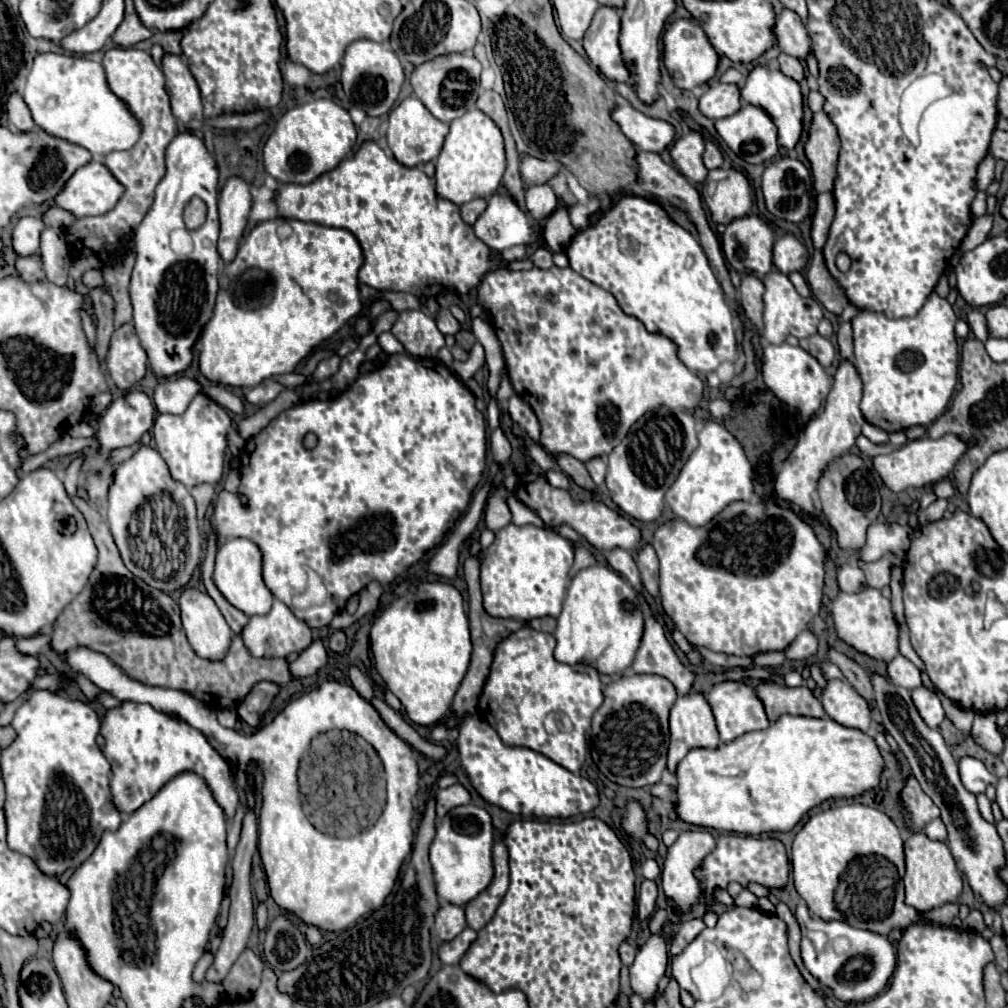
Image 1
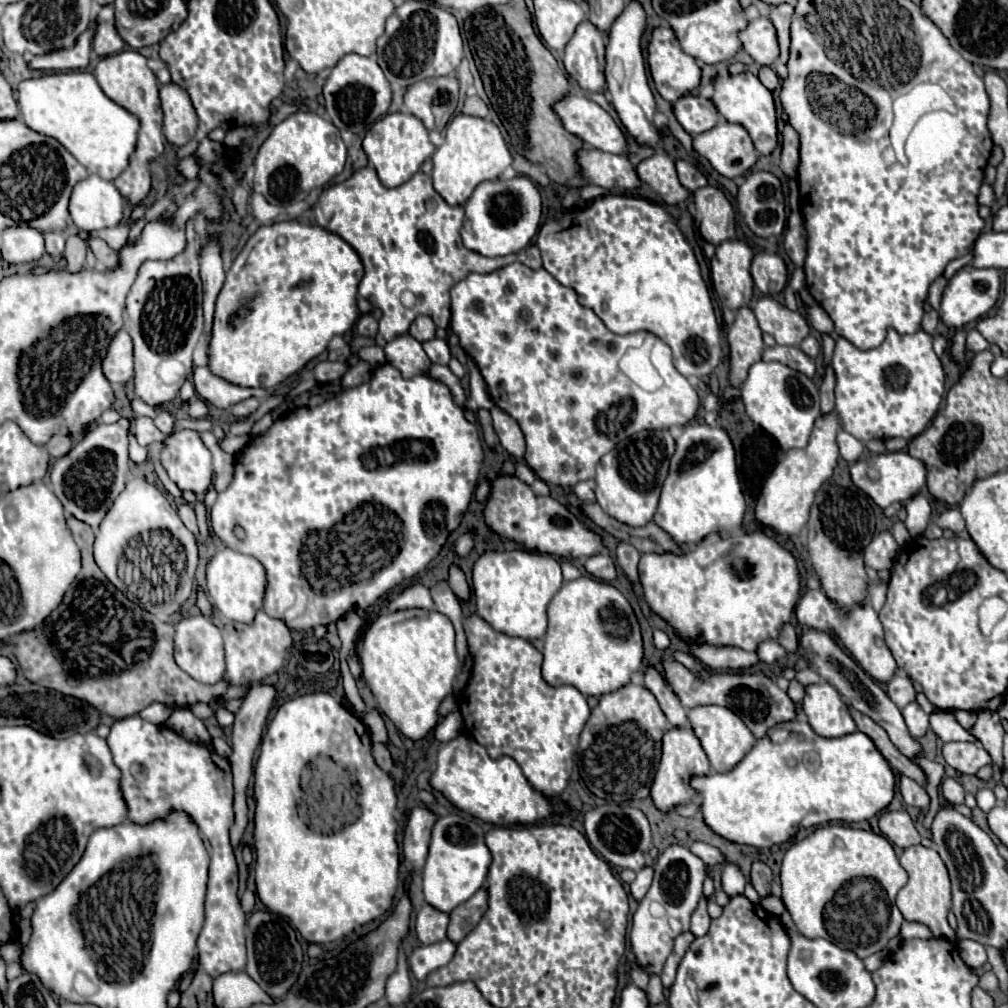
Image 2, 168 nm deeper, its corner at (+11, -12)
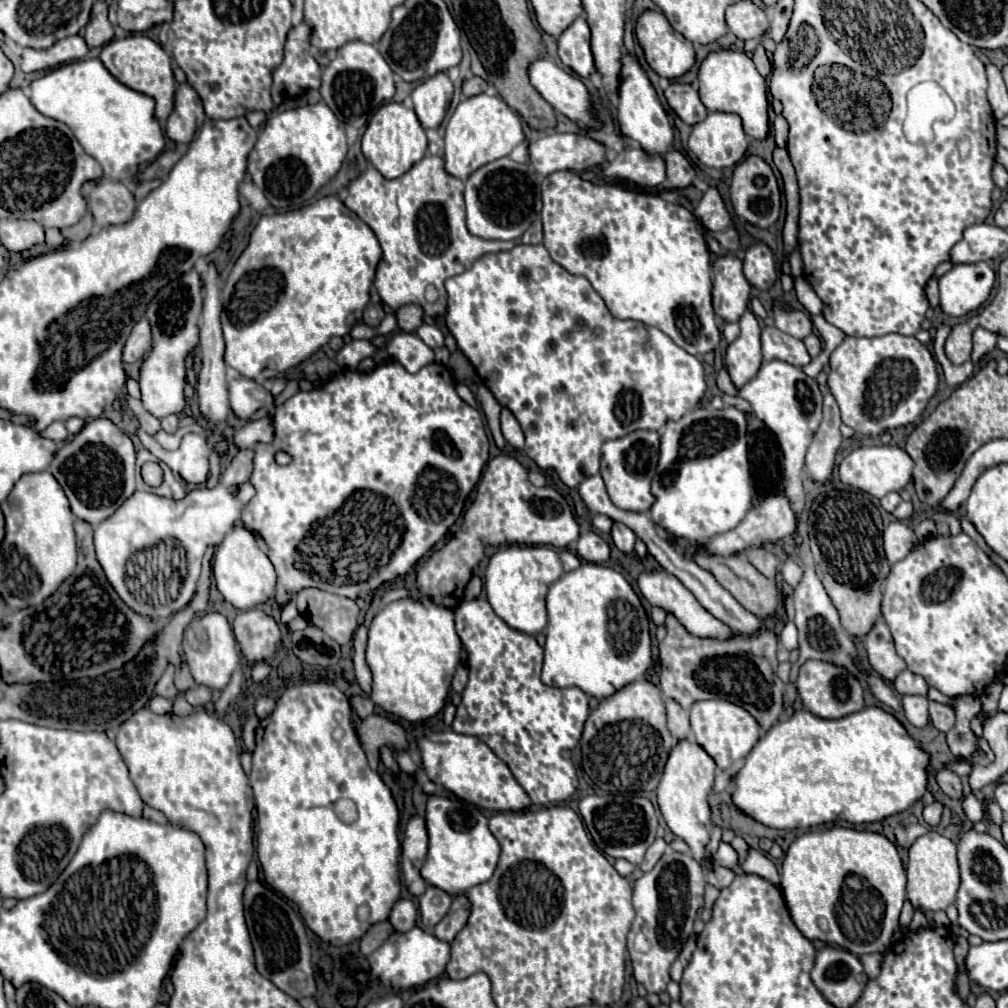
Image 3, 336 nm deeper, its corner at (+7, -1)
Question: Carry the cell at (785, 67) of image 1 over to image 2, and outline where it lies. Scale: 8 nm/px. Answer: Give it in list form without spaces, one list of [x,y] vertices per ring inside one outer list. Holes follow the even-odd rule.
[[[768,66],[760,68],[758,78],[760,78],[760,82],[762,82],[768,90],[774,90],[774,88],[778,86],[778,76],[776,76],[776,74],[774,74],[774,70],[772,70],[772,68],[768,68]]]

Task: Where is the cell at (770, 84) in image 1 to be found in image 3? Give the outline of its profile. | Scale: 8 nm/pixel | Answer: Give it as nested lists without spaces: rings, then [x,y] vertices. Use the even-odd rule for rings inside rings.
[[[712,51],[700,65],[698,71],[700,79],[700,99],[708,111],[728,111],[742,117],[742,125],[748,137],[752,139],[766,139],[770,131],[768,121],[768,87],[766,79],[758,73],[754,61],[746,53],[736,51]]]

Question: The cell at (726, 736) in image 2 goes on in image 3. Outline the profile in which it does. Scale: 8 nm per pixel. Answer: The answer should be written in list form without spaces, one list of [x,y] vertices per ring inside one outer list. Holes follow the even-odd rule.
[[[722,699],[696,701],[690,709],[690,725],[694,739],[710,753],[720,769],[728,769],[730,765],[740,763],[760,737],[760,727],[754,717],[750,717],[750,713],[746,713],[742,707]]]

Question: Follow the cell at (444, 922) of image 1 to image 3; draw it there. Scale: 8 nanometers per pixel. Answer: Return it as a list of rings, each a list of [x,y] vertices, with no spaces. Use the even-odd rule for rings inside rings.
[[[428,887],[420,895],[420,919],[426,929],[434,929],[450,909],[450,895],[438,887]]]

